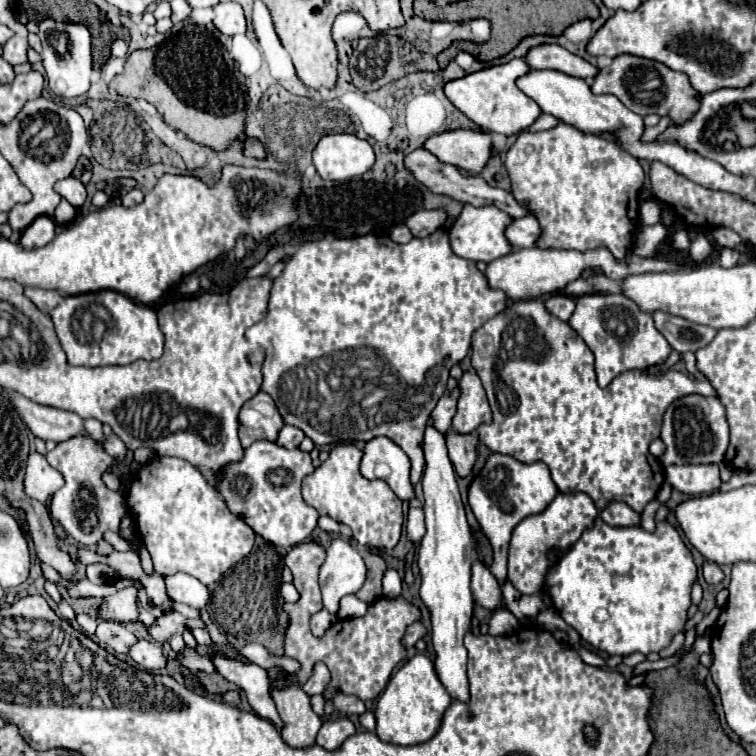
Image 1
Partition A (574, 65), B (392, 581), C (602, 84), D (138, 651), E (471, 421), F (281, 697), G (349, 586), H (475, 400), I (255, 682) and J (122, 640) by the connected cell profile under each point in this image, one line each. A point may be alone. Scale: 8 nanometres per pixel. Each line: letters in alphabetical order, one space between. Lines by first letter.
A
B
C
D
E H
F
G
I
J

